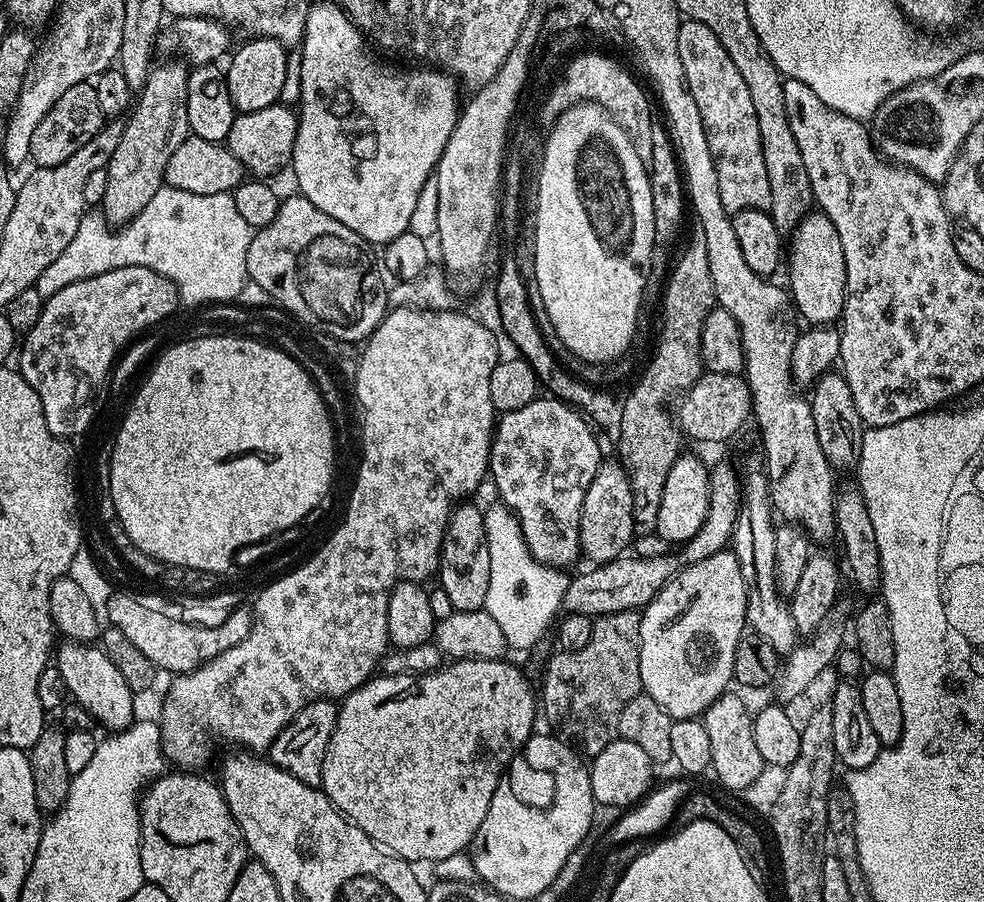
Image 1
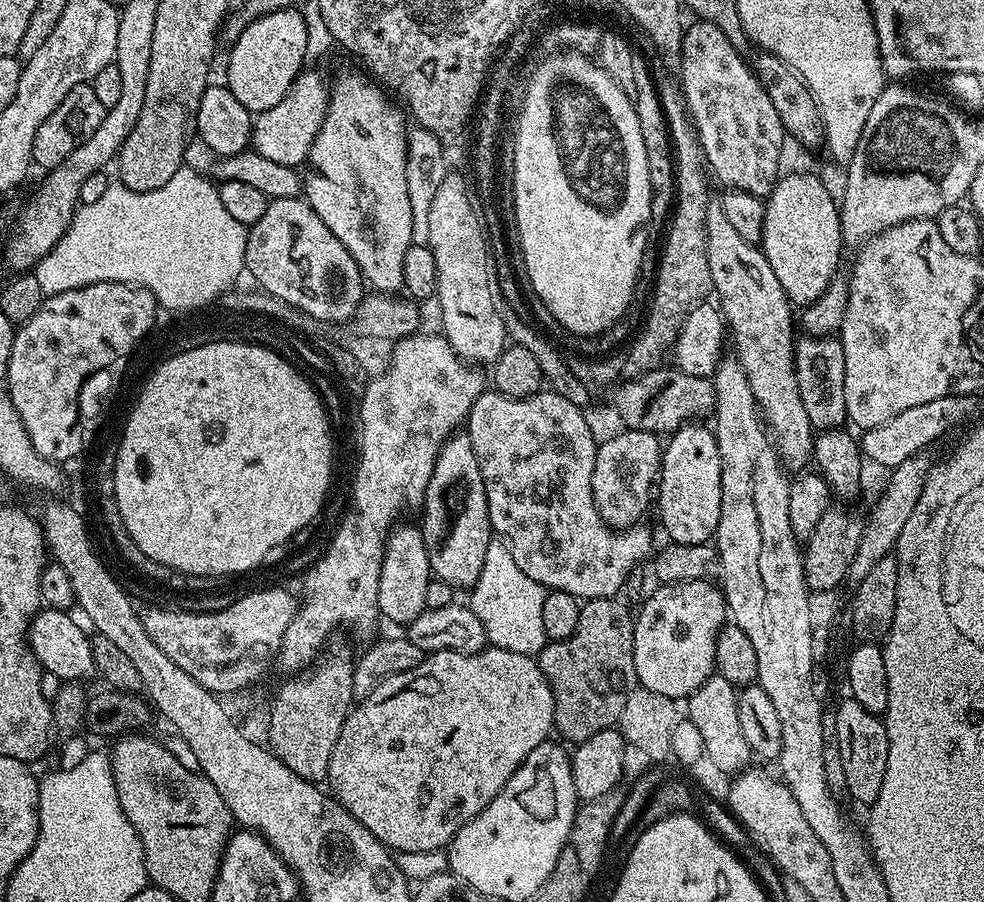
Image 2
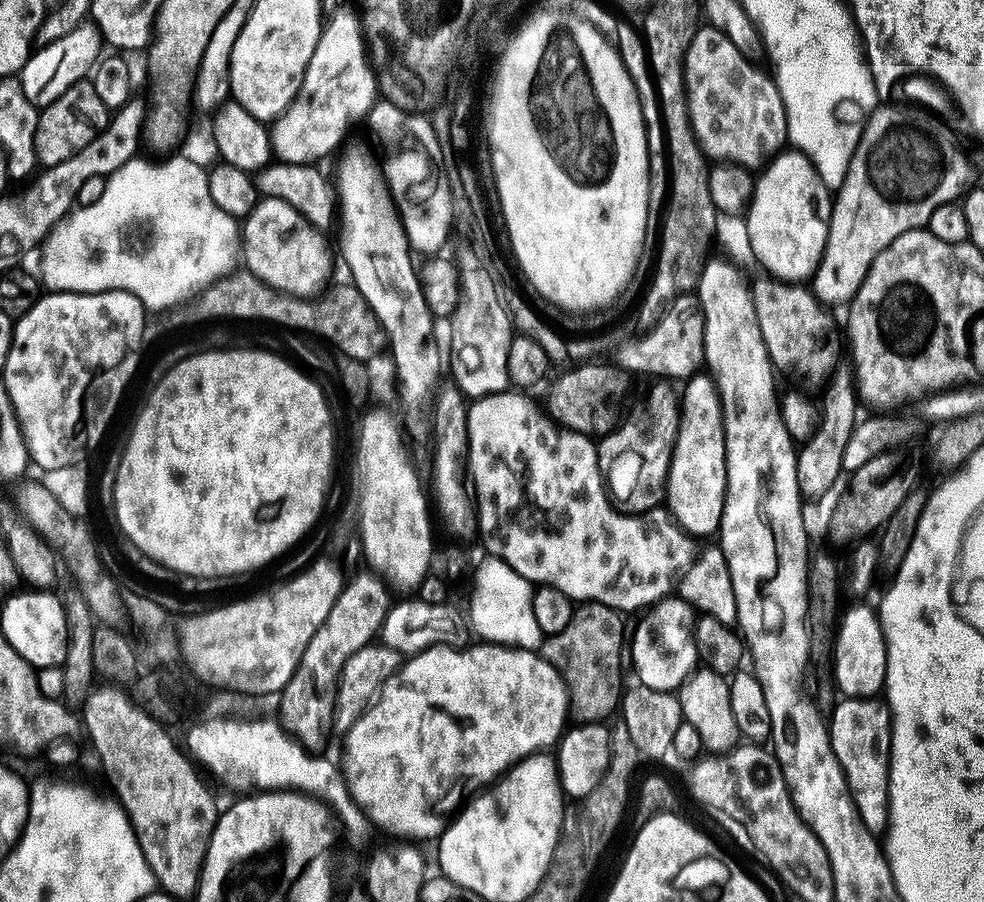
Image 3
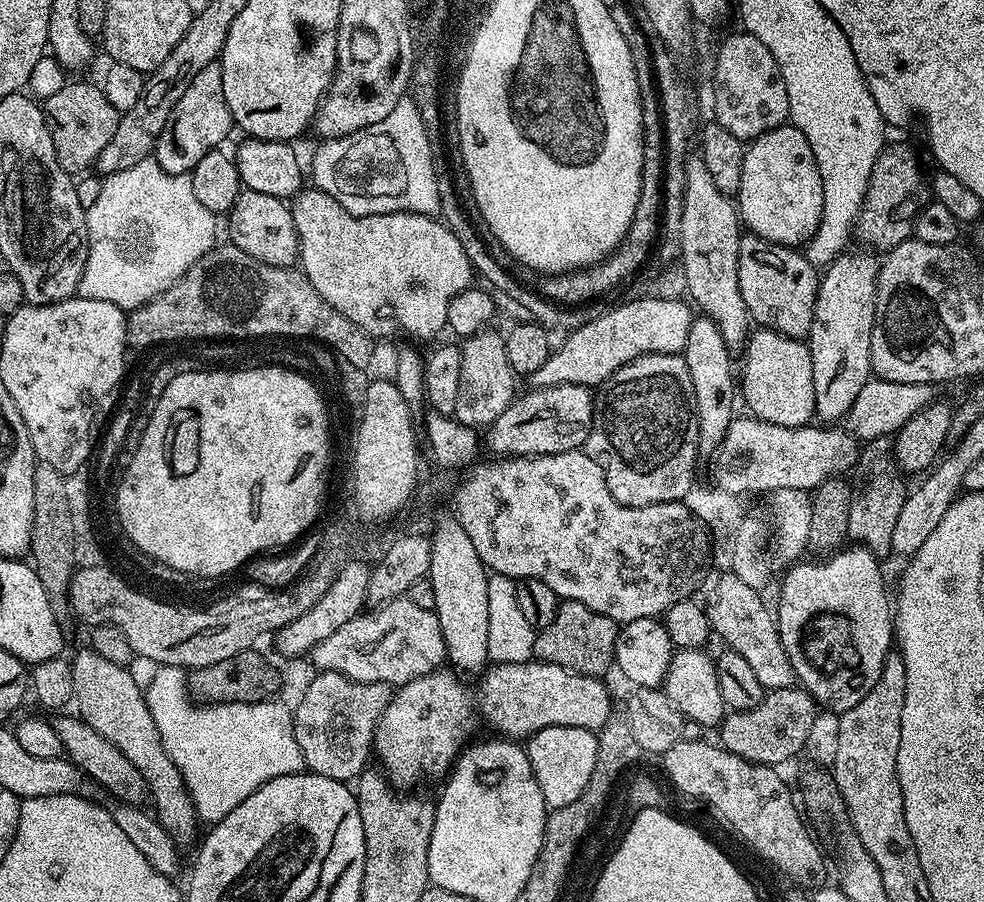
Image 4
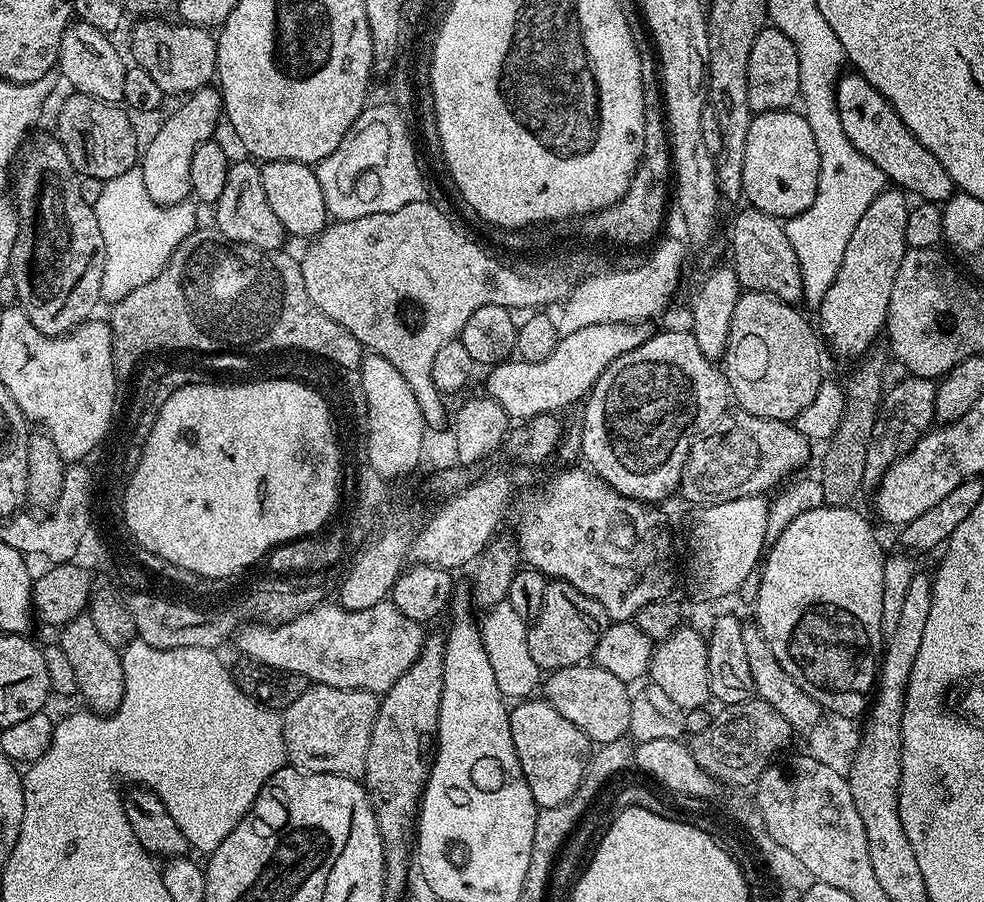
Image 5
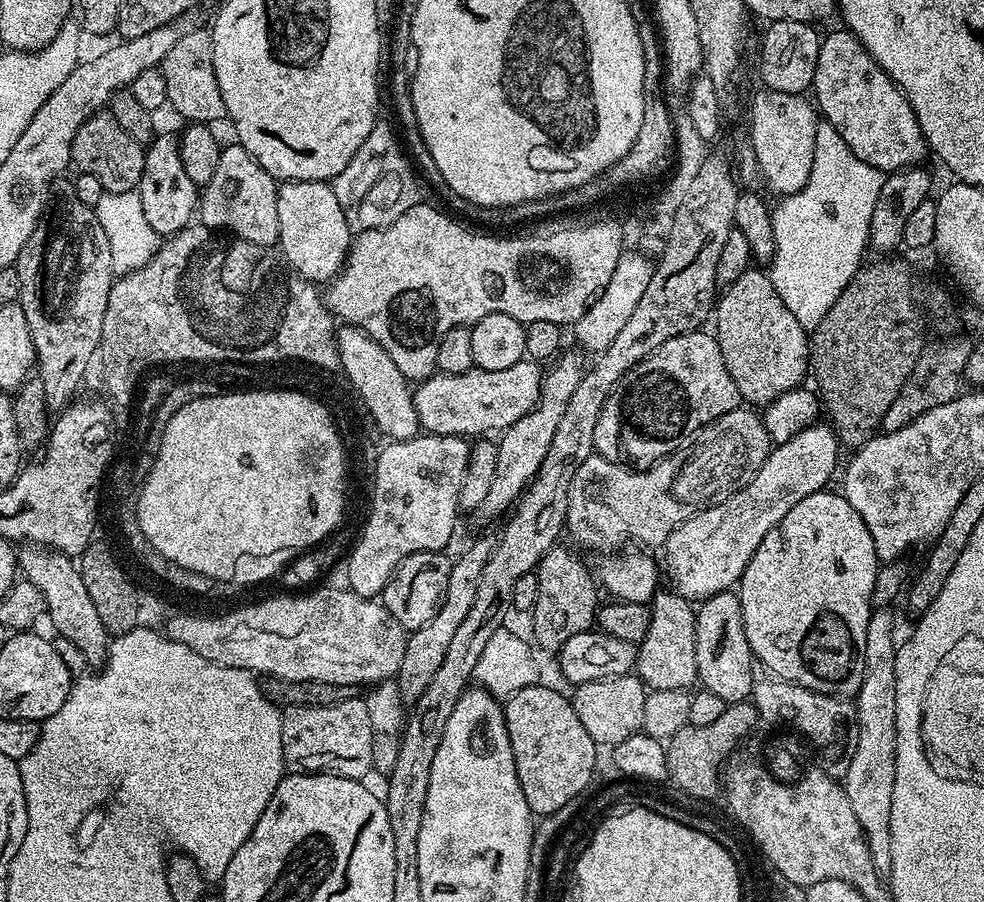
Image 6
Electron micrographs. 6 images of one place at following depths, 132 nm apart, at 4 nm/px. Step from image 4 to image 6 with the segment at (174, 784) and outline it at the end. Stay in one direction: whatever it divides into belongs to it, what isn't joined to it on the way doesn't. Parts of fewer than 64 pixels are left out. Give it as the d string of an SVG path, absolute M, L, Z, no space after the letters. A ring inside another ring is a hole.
M24 546L18 552L18 568L23 579L34 582L34 586L44 593L47 615L52 615L52 624L56 627L55 635L74 642L74 646L82 650L82 658L89 669L103 668L108 659L110 634L106 626L102 626L102 618L98 618L98 609L94 607L90 594L86 594L86 582L82 582L82 574L73 557L39 546Z

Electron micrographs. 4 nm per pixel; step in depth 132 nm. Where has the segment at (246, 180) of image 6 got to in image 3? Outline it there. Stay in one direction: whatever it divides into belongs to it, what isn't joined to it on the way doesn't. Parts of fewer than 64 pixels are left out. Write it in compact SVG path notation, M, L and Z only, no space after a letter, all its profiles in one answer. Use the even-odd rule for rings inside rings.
M269 196L257 199L254 210L242 220L243 267L287 296L319 297L332 276L332 252L324 236L290 202Z

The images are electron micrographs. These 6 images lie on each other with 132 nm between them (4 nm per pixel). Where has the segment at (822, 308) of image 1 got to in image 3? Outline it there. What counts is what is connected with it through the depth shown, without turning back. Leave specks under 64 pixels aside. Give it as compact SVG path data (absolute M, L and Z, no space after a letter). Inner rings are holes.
M784 150L769 159L763 169L764 177L756 180L752 202L748 206L746 239L755 263L765 268L767 275L785 282L808 282L816 275L820 260L824 257L828 241L828 219L832 213L833 193L818 178L818 170L795 150Z

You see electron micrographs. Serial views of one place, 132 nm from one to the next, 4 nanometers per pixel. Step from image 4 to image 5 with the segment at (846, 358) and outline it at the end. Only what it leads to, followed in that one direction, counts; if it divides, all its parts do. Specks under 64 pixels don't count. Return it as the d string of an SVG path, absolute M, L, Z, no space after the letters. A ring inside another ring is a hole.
M885 190L879 192L866 206L866 214L854 226L854 234L850 234L850 242L846 242L846 254L842 254L842 266L838 266L838 274L826 290L826 294L818 302L820 308L820 324L818 320L818 332L823 343L828 344L840 356L856 356L860 358L876 339L881 339L888 323L888 311L890 310L890 294L894 290L894 278L898 278L898 266L902 266L904 253L909 246L906 242L906 218L910 207L910 200L903 191Z

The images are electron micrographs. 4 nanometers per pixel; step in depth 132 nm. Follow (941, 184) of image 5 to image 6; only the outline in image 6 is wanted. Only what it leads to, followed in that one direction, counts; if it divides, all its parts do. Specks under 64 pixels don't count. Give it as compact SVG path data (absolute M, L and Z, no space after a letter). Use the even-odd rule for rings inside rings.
M839 31L832 32L829 36L825 35L818 50L818 62L810 92L819 115L830 126L834 126L838 134L842 134L846 146L850 146L850 150L854 150L854 154L862 158L862 162L874 166L879 172L891 174L900 171L901 168L919 165L923 161L920 159L924 155L926 157L929 155L930 149L928 143L924 141L924 135L918 126L918 118L910 102L904 97L903 90L881 70L851 32Z

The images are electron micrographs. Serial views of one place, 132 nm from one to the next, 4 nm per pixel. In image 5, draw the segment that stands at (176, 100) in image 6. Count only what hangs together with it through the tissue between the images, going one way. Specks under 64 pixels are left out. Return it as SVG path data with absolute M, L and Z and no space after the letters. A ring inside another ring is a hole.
M144 18L132 32L132 56L135 67L146 70L164 91L165 97L183 97L189 92L207 88L217 79L217 37L207 28L175 22L167 24L164 18Z

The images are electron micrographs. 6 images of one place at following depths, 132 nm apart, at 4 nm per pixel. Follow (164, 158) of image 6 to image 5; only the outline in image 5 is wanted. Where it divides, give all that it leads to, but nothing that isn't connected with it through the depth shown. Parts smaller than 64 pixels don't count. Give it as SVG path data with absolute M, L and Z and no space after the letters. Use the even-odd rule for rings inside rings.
M216 86L189 92L177 104L180 105L161 122L152 141L145 148L143 145L138 160L142 182L146 182L146 194L150 194L150 198L159 204L183 204L192 196L190 162L194 158L194 150L217 135L216 127L220 120L222 124L224 116L224 98Z

